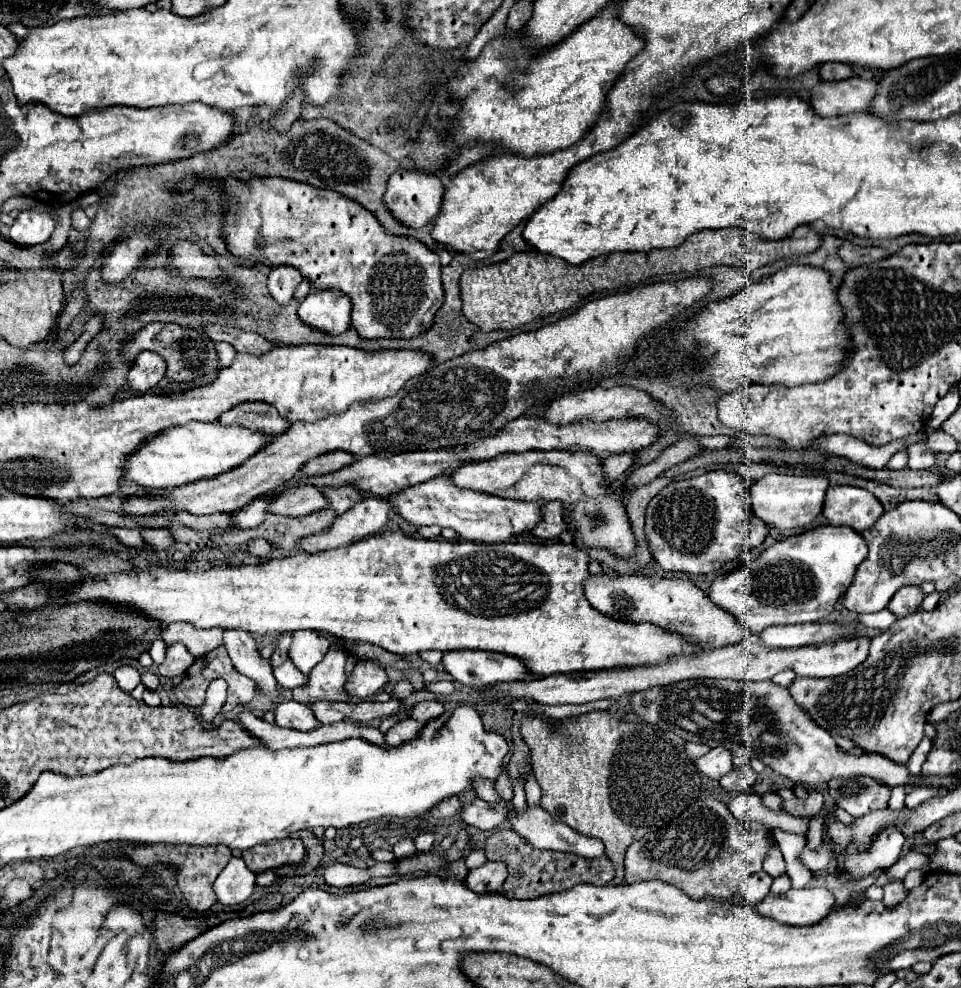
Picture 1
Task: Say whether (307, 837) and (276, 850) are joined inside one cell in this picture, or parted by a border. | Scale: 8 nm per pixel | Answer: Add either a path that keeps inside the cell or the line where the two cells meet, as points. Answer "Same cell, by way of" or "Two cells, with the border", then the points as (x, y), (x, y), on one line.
Two cells, with the border (273, 870), (279, 868), (280, 866), (301, 862), (304, 859), (304, 843), (302, 842), (302, 840), (294, 838), (292, 836)

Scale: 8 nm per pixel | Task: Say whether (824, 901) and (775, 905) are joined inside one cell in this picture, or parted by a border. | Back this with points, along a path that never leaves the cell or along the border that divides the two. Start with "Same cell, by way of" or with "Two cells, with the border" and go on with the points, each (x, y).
Same cell, by way of (815, 908)

